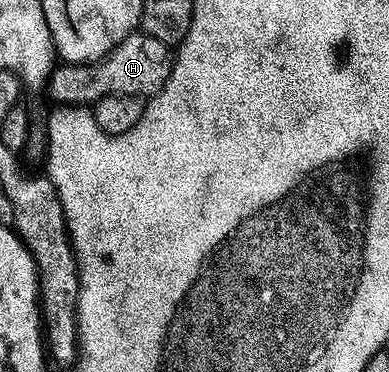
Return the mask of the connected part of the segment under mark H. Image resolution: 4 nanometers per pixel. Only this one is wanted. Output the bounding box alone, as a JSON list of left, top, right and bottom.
[46,33,173,105]

